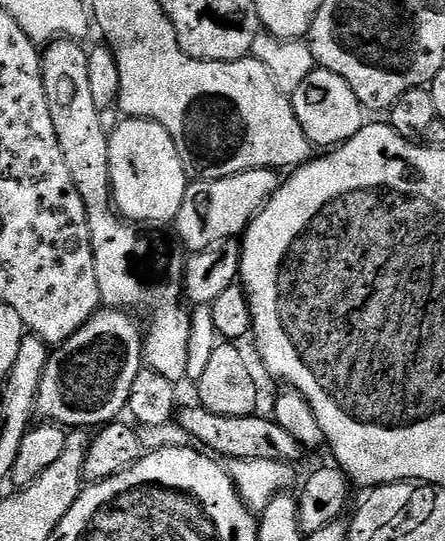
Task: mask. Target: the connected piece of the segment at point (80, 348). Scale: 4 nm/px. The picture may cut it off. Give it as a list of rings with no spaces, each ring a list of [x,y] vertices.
[[[101,308],[70,339],[49,352],[36,400],[37,414],[45,422],[68,431],[92,431],[112,424],[127,410],[130,387],[144,361],[144,333],[135,319],[122,309]]]

